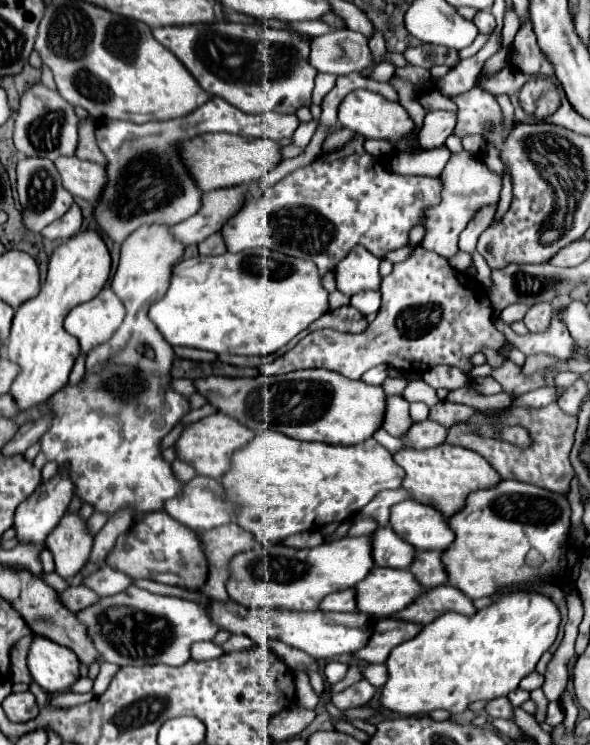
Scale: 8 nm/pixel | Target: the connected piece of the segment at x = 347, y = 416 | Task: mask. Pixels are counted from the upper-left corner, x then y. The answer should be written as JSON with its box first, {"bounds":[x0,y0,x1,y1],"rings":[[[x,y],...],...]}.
{"bounds":[196,369,386,445],"rings":[[[304,369],[286,375],[258,375],[252,379],[228,379],[228,377],[206,377],[196,379],[198,393],[202,393],[210,405],[220,413],[238,419],[242,425],[254,431],[278,431],[300,441],[322,441],[328,445],[356,445],[370,439],[384,423],[386,417],[386,393],[382,387],[366,385],[364,381],[348,379],[328,369]]]}

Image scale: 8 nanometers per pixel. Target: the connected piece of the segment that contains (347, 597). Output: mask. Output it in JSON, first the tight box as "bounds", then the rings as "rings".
{"bounds":[322,589,356,611],"rings":[[[346,589],[346,591],[338,591],[334,595],[328,595],[326,599],[322,599],[322,611],[356,611],[356,591],[354,589]]]}

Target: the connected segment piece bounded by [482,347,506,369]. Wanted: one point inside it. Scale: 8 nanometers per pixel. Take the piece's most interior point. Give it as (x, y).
(493, 358)

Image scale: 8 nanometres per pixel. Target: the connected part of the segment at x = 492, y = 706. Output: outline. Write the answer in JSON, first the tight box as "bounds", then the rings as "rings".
{"bounds":[486,697,514,719],"rings":[[[500,697],[500,699],[492,699],[486,705],[486,711],[490,717],[504,717],[504,719],[514,719],[514,707],[510,703],[508,697]]]}

